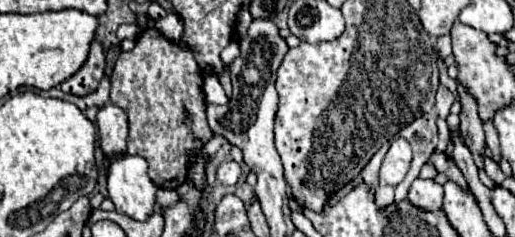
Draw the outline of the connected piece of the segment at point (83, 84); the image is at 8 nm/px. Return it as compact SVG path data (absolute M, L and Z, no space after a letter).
M94 38L94 42L90 44L88 60L76 74L72 74L66 82L60 84L60 90L76 96L90 94L98 88L102 76L104 76L104 46L98 38Z

